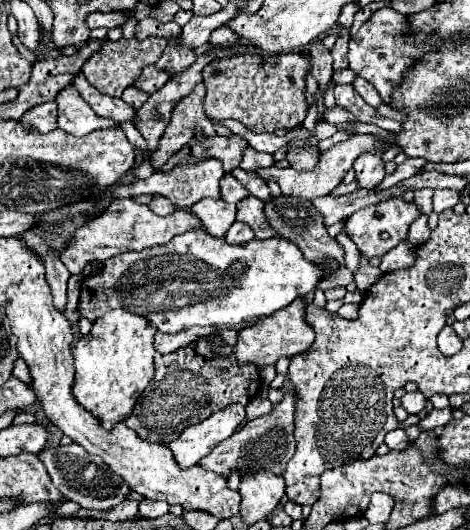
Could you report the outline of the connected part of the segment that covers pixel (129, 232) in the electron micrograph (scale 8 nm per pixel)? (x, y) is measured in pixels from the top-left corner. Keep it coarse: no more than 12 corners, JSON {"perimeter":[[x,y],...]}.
{"perimeter":[[114,200],[62,252],[70,274],[120,252],[166,244],[200,224]]}

